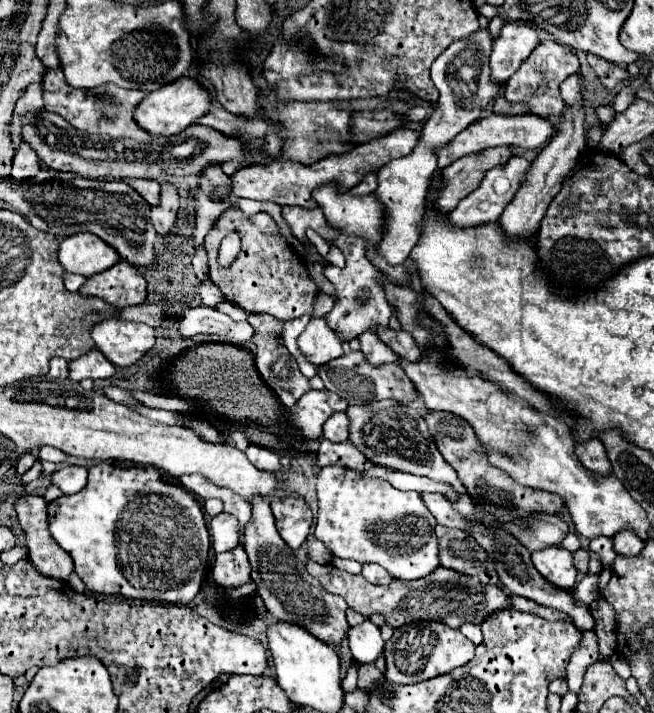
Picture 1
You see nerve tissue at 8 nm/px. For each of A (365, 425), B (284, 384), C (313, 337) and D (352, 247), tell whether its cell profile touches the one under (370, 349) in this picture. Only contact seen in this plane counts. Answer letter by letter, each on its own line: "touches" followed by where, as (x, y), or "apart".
A: apart
B: apart
C: apart
D: touches (367, 330)

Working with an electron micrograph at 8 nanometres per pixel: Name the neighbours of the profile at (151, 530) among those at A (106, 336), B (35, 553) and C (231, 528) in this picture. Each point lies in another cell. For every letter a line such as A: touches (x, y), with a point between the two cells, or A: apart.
A: apart
B: touches (54, 539)
C: touches (210, 536)

